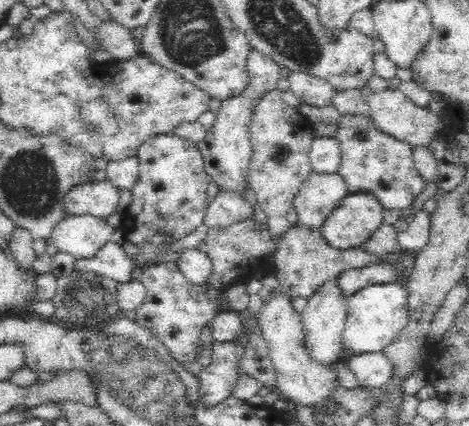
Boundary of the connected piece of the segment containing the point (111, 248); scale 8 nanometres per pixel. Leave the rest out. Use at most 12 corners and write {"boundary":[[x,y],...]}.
{"boundary":[[108,241],[93,258],[76,259],[74,270],[116,283],[132,280],[131,257]]}

